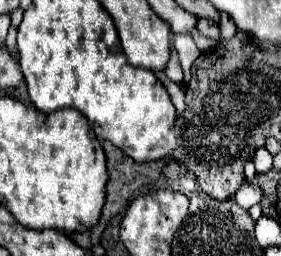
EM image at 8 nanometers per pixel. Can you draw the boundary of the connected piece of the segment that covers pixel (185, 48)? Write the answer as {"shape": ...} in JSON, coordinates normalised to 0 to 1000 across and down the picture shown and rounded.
{"shape":[[[673,125],[623,133],[616,141],[616,180],[623,180],[623,195],[637,211],[637,234],[644,234],[644,258],[651,258],[651,328],[665,336],[680,309],[680,250],[715,219],[715,203],[694,180],[694,156],[687,156],[687,141]]]}

